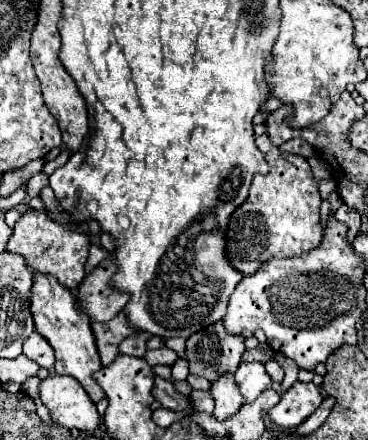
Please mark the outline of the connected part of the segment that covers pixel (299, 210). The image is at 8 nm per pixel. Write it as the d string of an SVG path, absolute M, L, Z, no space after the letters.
M266 125L254 127L258 149L266 155L270 173L254 177L248 199L230 215L226 231L226 259L242 275L252 275L272 257L298 257L320 245L324 235L320 227L318 183L312 179L310 165L300 155L280 153L268 139Z

